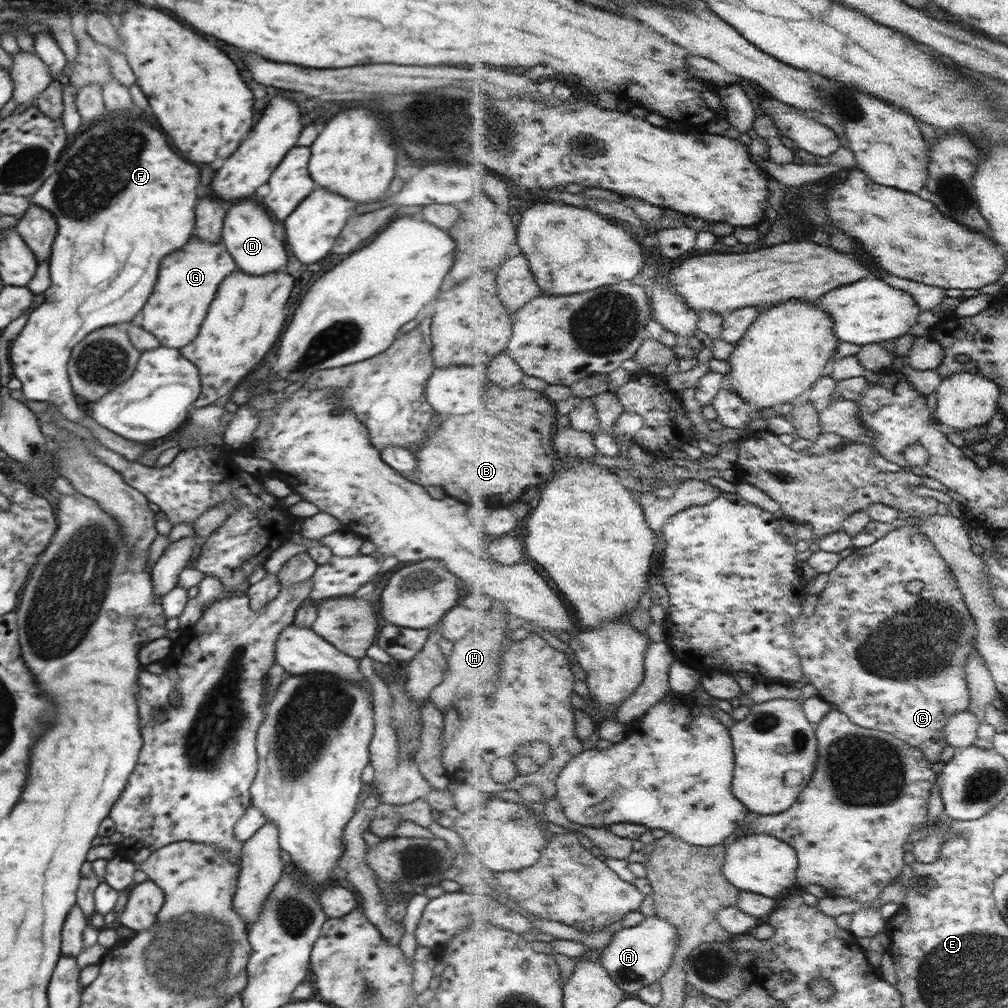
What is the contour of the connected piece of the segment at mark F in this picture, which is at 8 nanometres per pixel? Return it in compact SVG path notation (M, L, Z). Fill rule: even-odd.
M107 112L80 132L62 150L55 171L32 198L32 203L52 212L58 223L49 258L50 287L43 293L44 302L30 314L22 332L9 347L11 372L22 383L24 398L54 404L59 413L73 423L80 423L88 416L77 406L67 373L72 350L99 328L114 324L124 326L138 320L138 312L156 284L160 260L181 249L194 232L196 188L200 184L198 168L182 160L170 148L162 132L142 118L126 116L125 112Z

